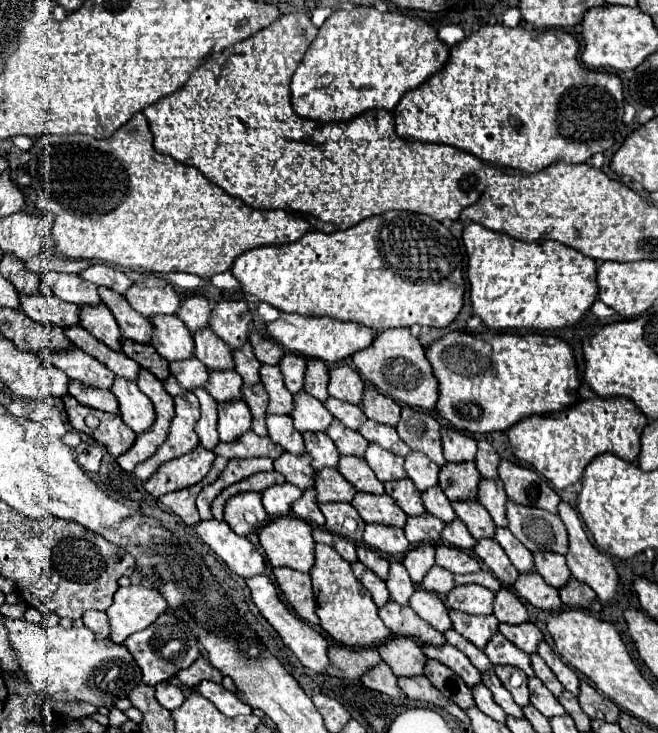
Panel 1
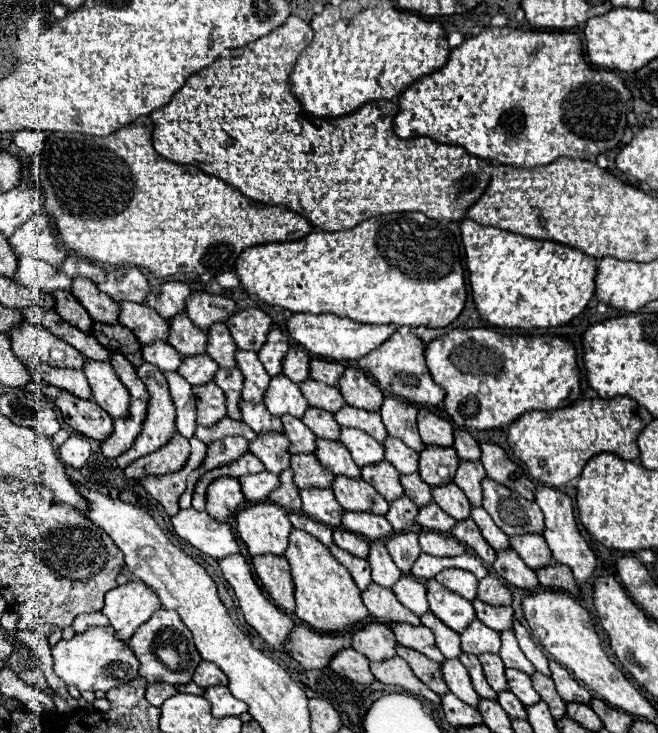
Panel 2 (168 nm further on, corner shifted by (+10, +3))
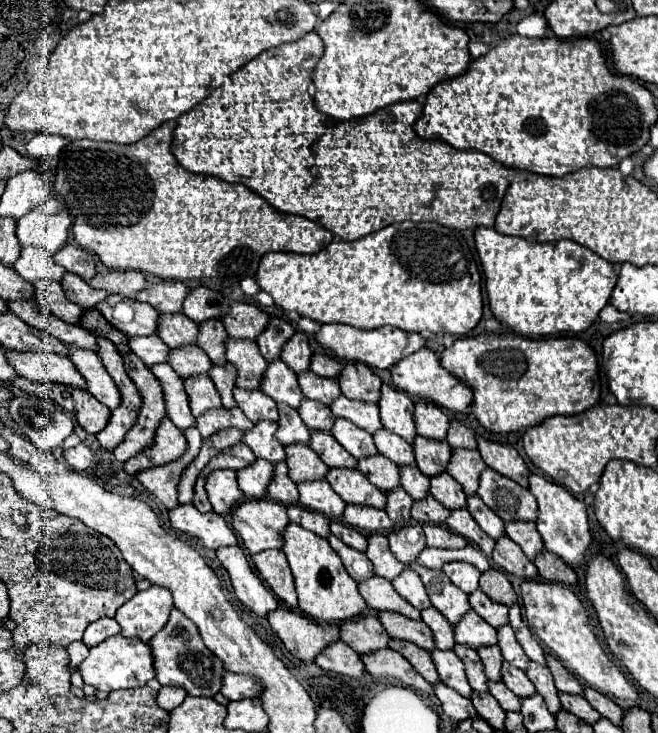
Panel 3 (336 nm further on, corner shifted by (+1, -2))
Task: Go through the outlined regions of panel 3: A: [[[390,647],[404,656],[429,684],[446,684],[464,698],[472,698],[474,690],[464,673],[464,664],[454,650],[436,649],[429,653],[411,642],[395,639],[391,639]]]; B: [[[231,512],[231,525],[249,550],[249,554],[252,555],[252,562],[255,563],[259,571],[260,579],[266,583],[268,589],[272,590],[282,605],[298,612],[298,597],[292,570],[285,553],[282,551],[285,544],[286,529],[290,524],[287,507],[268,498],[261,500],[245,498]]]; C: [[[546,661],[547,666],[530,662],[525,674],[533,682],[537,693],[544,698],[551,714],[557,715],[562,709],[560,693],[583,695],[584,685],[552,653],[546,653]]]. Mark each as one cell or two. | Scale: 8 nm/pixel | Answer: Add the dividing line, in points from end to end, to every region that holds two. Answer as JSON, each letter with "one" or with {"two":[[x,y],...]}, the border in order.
{"A":{"two":[[430,652],[430,658],[442,682]]},"B":{"two":[[281,550],[269,548],[252,555]]},"C":{"two":[[547,665],[554,685],[560,692]]}}

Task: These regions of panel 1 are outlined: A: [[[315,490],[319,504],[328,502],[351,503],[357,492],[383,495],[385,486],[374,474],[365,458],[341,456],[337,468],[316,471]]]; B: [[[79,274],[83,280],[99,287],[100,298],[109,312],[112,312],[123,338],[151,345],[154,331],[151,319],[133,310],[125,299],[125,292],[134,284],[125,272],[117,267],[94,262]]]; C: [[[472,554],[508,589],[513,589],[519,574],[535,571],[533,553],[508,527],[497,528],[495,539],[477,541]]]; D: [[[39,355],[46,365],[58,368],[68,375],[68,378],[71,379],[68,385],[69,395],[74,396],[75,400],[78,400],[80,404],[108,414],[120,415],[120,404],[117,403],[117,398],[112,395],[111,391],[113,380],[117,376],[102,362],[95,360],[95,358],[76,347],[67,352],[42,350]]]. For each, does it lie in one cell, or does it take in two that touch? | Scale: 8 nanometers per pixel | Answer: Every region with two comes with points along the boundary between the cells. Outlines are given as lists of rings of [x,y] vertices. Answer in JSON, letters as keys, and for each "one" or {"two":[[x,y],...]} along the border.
{"A":{"two":[[337,468],[339,473],[357,491]]},"B":{"two":[[99,287],[104,285],[124,295]]},"C":{"two":[[495,538],[511,564],[519,573]]},"D":{"two":[[71,379],[76,379],[89,387],[110,390]]}}

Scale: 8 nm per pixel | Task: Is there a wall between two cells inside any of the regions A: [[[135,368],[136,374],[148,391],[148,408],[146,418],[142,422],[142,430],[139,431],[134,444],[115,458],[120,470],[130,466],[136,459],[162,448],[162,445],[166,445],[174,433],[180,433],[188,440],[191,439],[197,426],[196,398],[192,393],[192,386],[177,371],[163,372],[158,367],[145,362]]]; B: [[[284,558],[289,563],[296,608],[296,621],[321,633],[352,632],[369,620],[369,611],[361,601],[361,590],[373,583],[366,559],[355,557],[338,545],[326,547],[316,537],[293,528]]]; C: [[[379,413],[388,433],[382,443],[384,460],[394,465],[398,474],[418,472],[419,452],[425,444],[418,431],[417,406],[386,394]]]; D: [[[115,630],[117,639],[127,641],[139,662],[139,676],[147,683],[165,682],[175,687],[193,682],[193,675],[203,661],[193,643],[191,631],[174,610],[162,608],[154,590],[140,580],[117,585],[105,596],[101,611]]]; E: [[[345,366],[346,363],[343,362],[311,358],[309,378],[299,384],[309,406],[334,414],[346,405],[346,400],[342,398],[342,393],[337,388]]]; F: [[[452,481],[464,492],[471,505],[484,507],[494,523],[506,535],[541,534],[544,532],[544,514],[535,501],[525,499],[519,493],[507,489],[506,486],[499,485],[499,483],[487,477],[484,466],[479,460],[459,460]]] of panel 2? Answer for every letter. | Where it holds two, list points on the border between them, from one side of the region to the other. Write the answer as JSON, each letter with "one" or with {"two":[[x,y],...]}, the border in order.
{"A":{"two":[[163,372],[169,397],[174,407],[174,429],[177,432]]},"B":{"two":[[329,548],[329,552],[347,570],[351,579],[360,590]]},"C":{"two":[[388,435],[397,437],[407,446],[418,452]]},"D":{"two":[[161,608],[159,607],[133,633],[128,641]]},"E":{"two":[[309,378],[323,383],[336,386]]},"F":{"two":[[486,476],[480,481],[481,505]]}}

